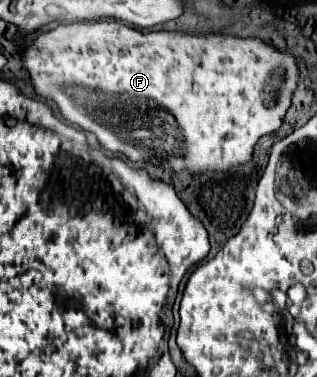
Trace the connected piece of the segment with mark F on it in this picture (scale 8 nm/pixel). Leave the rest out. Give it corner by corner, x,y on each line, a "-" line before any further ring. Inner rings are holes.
102,21
102,23
90,23
90,25
88,23
64,23
64,25
60,25
60,27
56,27
56,29
48,31
48,33
40,33
28,47
24,47
24,51
20,53
20,59
22,59
22,67
30,75
30,85
34,89
34,93
38,97
42,97
42,99
52,99
66,121
70,121
74,125
80,125
84,131
96,135
98,143
104,149
112,151
114,155
126,155
134,163
138,163
138,161
160,163
162,169
168,171
168,173
180,173
180,171
188,171
192,175
198,175
198,173
230,173
234,167
250,163
252,157
254,157
256,143
264,135
272,135
274,131
278,131
282,127
284,115
292,107
292,95
294,95
294,91
296,91
296,87
300,83
298,59
294,55
290,55
290,53
278,51
274,45
270,45
270,43
258,39
258,37
234,37
234,35
220,35
220,33
190,35
190,33
184,33
184,31
152,31
148,33
138,28
124,25
124,23
116,23
116,21
-
276,67
284,69
282,97
280,97
280,101
276,103
274,109
266,109
262,105
262,99
260,99
261,87
264,85
264,79

